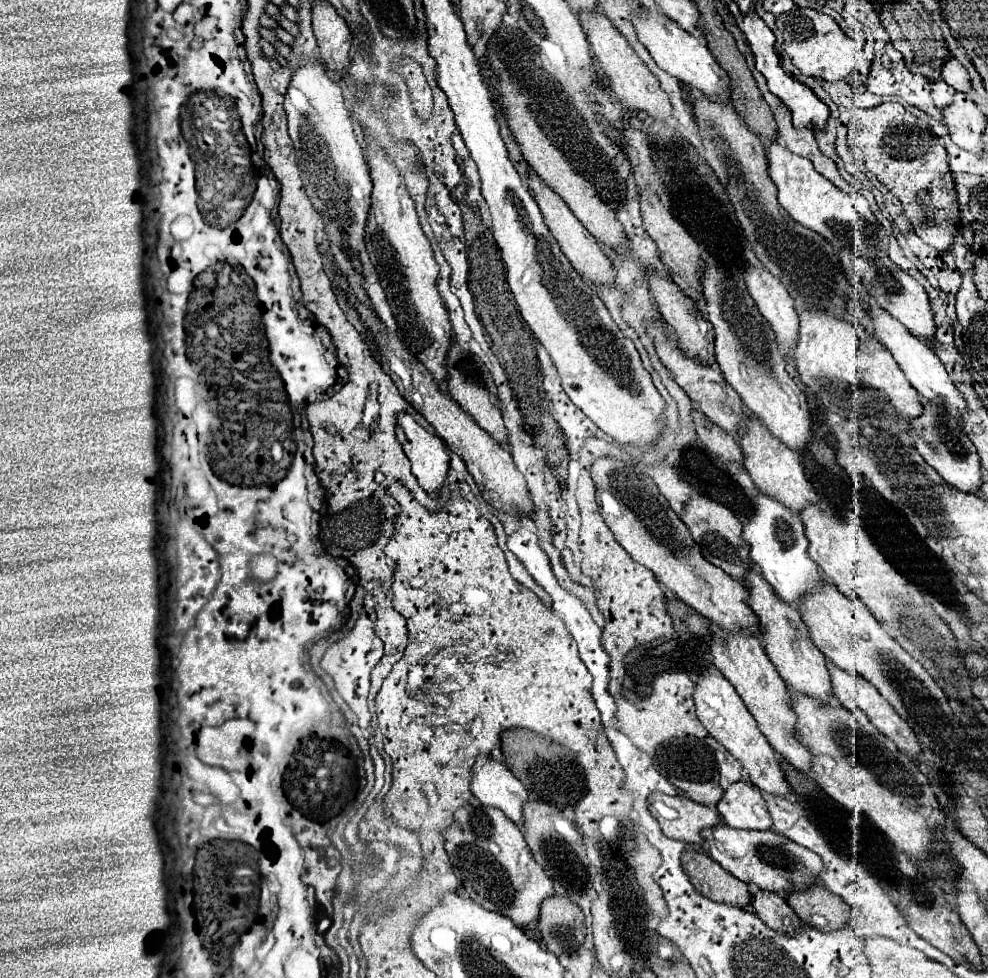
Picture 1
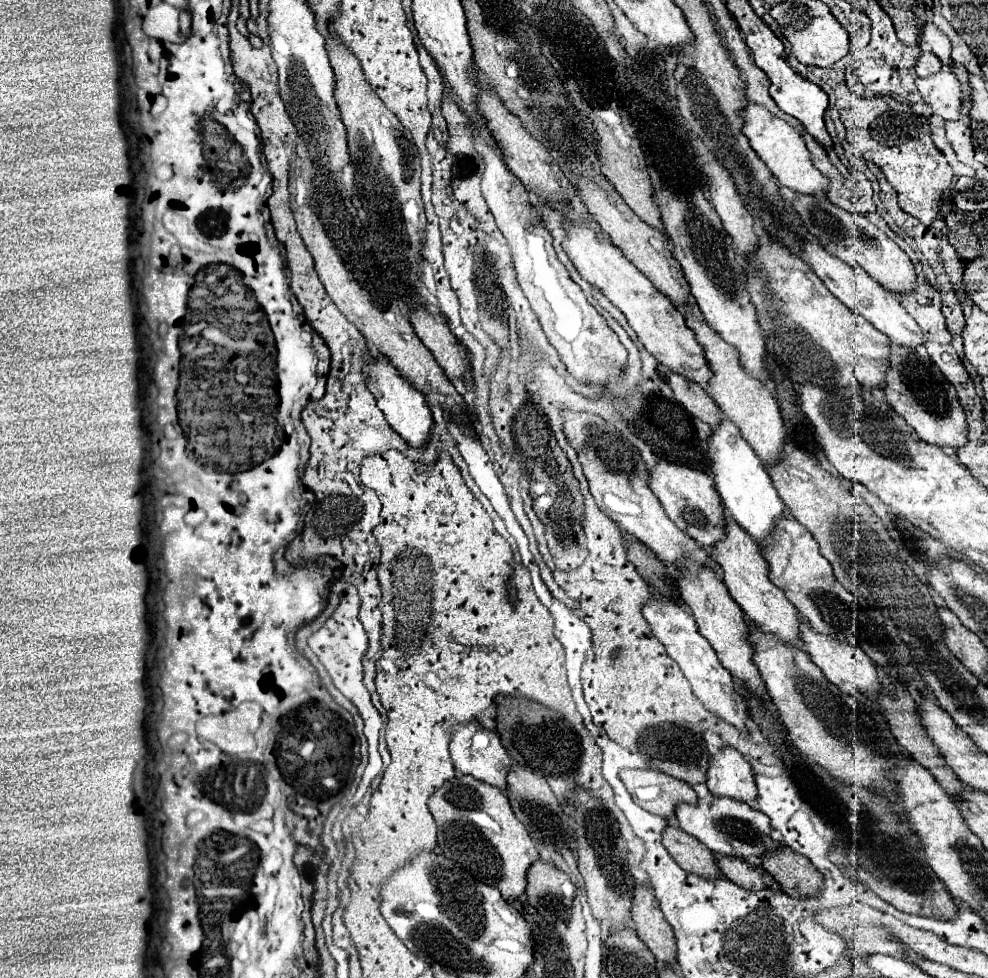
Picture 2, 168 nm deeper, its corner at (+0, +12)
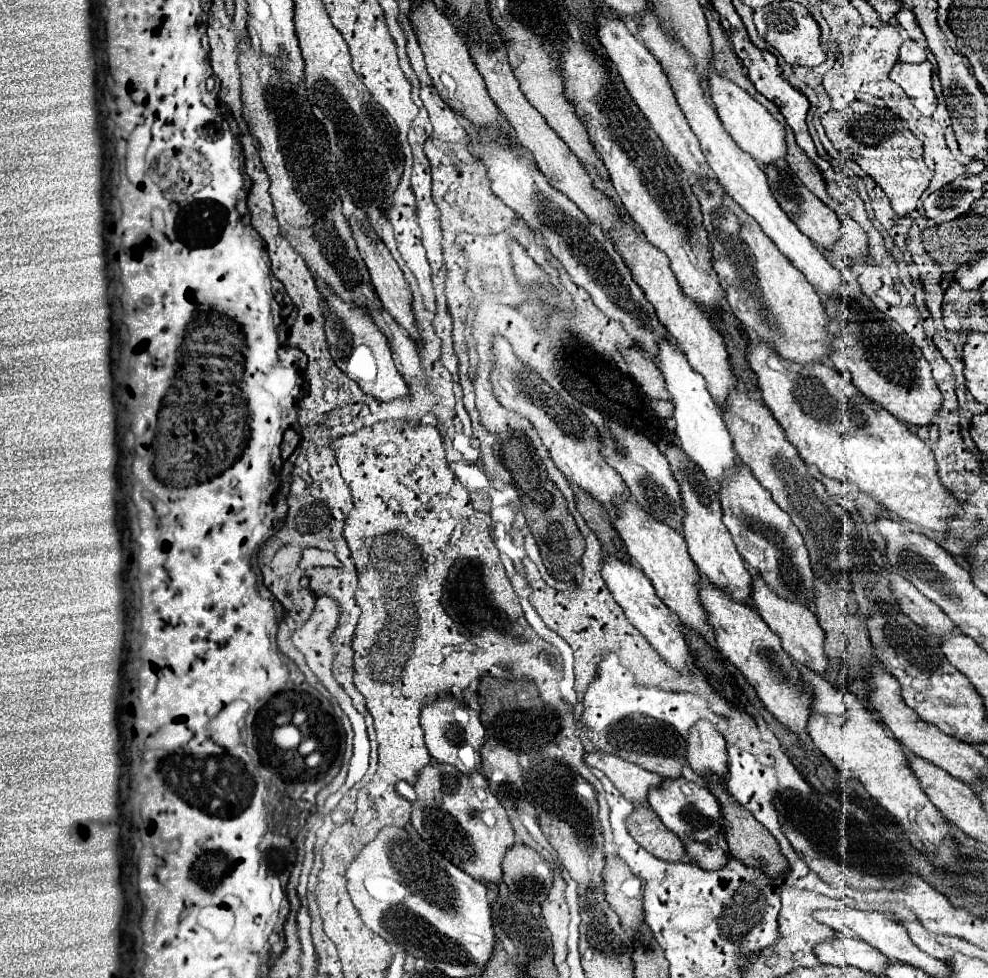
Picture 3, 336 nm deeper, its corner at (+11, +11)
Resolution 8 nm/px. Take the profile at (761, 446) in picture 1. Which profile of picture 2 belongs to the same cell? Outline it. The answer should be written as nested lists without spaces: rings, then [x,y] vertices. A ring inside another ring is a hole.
[[[692,298],[688,300],[688,304],[684,308],[684,316],[686,316],[686,326],[694,332],[696,340],[704,348],[704,358],[708,360],[708,366],[712,370],[712,378],[708,384],[712,388],[714,402],[738,426],[742,438],[746,438],[746,442],[752,446],[752,450],[762,460],[762,464],[776,464],[782,458],[782,448],[784,448],[784,440],[786,440],[786,430],[784,430],[778,402],[770,394],[768,386],[760,384],[754,376],[748,376],[748,372],[744,372],[744,368],[740,368],[736,348],[732,348],[730,344],[720,340],[720,336],[716,336],[716,332],[712,332],[712,328],[704,320],[700,308],[696,306],[696,302]]]

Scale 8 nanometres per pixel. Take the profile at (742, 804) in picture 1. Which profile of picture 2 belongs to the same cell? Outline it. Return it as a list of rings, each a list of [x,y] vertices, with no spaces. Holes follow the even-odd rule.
[[[724,746],[710,758],[706,786],[714,796],[728,796],[740,802],[756,800],[752,768],[732,746]]]

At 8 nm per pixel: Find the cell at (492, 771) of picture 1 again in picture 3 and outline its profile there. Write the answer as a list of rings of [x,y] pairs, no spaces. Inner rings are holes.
[[[451,699],[451,701],[435,701],[421,711],[421,727],[425,729],[425,745],[435,761],[453,765],[461,773],[475,773],[481,769],[481,747],[485,743],[485,729],[475,711],[471,711],[467,725],[461,725],[455,719],[455,709],[457,709],[457,705]],[[465,747],[469,747],[471,751],[467,751],[463,755]]]

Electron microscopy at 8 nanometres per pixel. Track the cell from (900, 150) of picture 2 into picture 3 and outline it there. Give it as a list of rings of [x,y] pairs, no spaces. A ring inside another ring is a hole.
[[[861,103],[853,115],[831,109],[821,117],[821,123],[835,149],[841,153],[847,151],[851,159],[885,191],[897,215],[905,217],[917,209],[917,199],[929,187],[935,173],[925,165],[921,141],[903,125],[899,117],[891,115],[887,109]]]

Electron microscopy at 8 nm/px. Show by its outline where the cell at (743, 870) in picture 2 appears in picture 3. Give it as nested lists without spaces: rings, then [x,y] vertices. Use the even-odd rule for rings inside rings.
[[[709,843],[709,845],[685,845],[687,847],[687,857],[693,865],[699,865],[701,869],[707,871],[715,871],[723,867],[723,861],[729,859],[727,851],[723,851],[717,843]]]

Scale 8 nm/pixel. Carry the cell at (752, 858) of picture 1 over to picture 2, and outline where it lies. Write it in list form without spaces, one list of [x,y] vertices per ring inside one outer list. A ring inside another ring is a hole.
[[[708,794],[704,798],[698,798],[696,806],[680,802],[676,806],[674,814],[678,816],[678,824],[686,834],[698,838],[712,852],[718,852],[722,856],[734,856],[734,858],[756,862],[762,854],[780,846],[780,842],[772,840],[772,836],[770,836],[770,832],[772,832],[770,818],[766,814],[754,810],[746,802]]]

